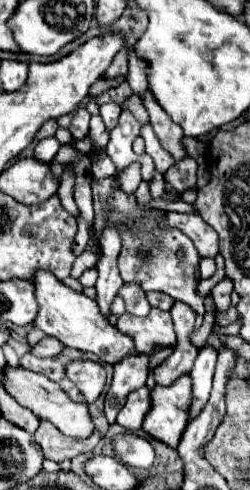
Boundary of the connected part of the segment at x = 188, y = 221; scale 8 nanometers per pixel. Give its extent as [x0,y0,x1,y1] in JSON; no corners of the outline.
[163,213,219,257]

